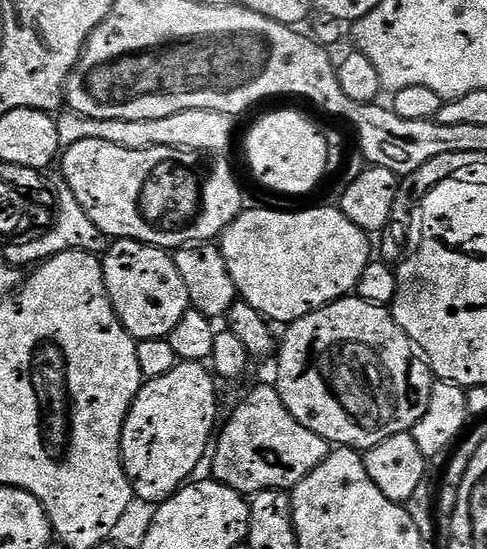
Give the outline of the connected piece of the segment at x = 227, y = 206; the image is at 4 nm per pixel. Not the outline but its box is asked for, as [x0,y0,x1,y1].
[60,140,244,250]

